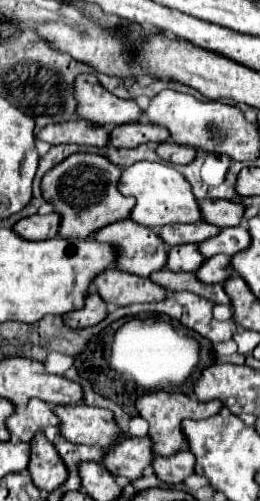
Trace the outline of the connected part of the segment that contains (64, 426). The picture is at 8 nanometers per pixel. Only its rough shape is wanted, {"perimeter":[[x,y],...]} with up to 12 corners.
{"perimeter":[[89,405],[53,407],[71,443],[111,447],[113,413]]}

